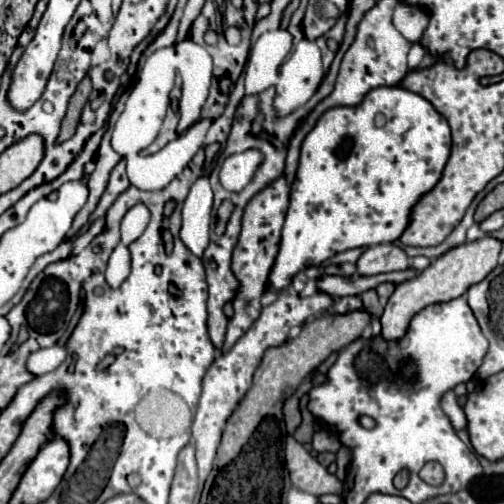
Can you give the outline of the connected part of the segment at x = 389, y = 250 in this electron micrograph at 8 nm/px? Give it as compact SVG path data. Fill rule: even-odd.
M394 243L374 245L364 251L356 263L360 275L378 275L408 269L408 255Z

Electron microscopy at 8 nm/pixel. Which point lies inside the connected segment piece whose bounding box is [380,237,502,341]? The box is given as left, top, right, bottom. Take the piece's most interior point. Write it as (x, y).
(448, 277)

